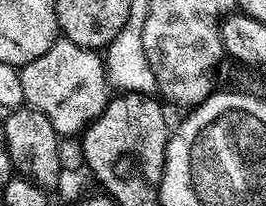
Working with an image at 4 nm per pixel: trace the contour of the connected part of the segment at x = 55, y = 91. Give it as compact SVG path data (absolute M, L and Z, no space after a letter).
M65 37L59 38L44 57L36 57L36 61L24 65L18 75L25 102L52 121L52 129L56 129L59 137L74 137L85 131L101 117L112 95L103 56Z

